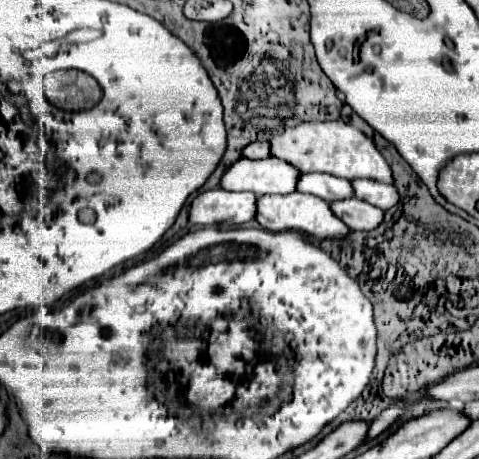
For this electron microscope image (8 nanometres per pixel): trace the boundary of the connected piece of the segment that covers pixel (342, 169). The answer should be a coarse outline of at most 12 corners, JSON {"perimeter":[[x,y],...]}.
{"perimeter":[[344,121],[270,139],[270,155],[348,181],[392,183],[374,143]]}

